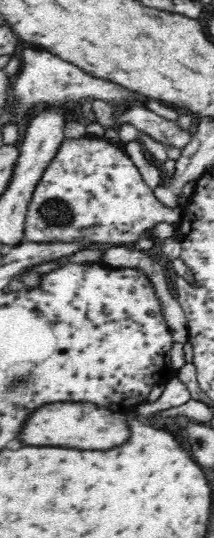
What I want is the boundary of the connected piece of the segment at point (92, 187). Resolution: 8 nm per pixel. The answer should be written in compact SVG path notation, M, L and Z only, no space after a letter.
M85 135L80 139L66 139L46 175L38 182L28 205L24 239L36 243L93 241L105 247L121 244L130 246L157 223L178 225L181 215L181 207L170 208L158 202L153 189L146 185L126 149L106 139L89 139Z

